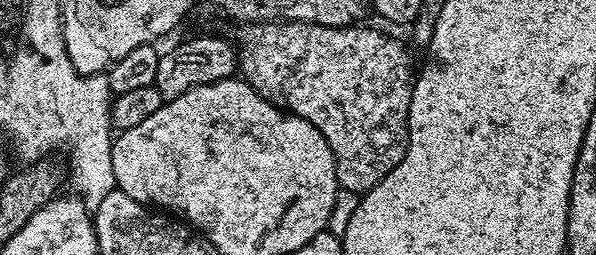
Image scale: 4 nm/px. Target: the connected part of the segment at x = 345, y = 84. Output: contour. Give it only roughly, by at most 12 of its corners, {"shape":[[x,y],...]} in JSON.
{"shape":[[258,22],[244,81],[354,196],[403,160],[415,81],[365,25]]}

